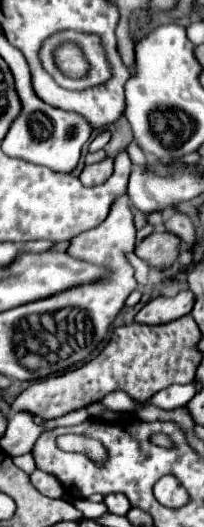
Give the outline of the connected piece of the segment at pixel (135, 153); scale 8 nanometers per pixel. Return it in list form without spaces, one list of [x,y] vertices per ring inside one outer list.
[[[130,143],[126,151],[130,153],[130,159],[132,159],[134,165],[146,165],[146,163],[148,163],[148,157],[144,155],[144,151],[142,151],[136,143]]]

